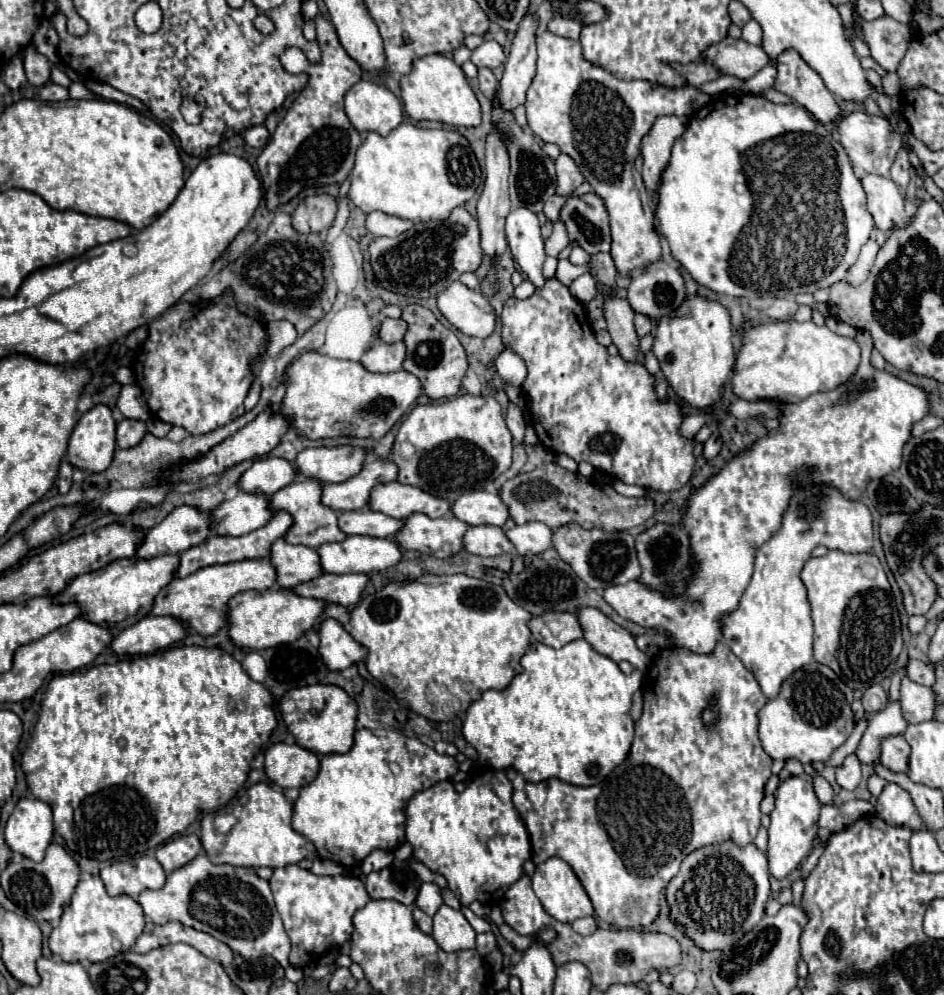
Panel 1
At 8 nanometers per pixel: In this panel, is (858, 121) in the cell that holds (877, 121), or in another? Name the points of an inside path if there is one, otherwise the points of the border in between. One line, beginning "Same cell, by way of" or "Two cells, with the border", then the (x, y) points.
Same cell, by way of (874, 129)

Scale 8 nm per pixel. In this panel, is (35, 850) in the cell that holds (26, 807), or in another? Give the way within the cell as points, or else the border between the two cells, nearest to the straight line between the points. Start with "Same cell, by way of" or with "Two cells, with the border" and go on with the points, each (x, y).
Same cell, by way of (32, 813), (26, 840), (34, 850)

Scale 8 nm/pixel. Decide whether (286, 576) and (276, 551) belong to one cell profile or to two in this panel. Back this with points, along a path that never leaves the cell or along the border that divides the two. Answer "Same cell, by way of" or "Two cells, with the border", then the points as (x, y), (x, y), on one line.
Same cell, by way of (283, 578)

